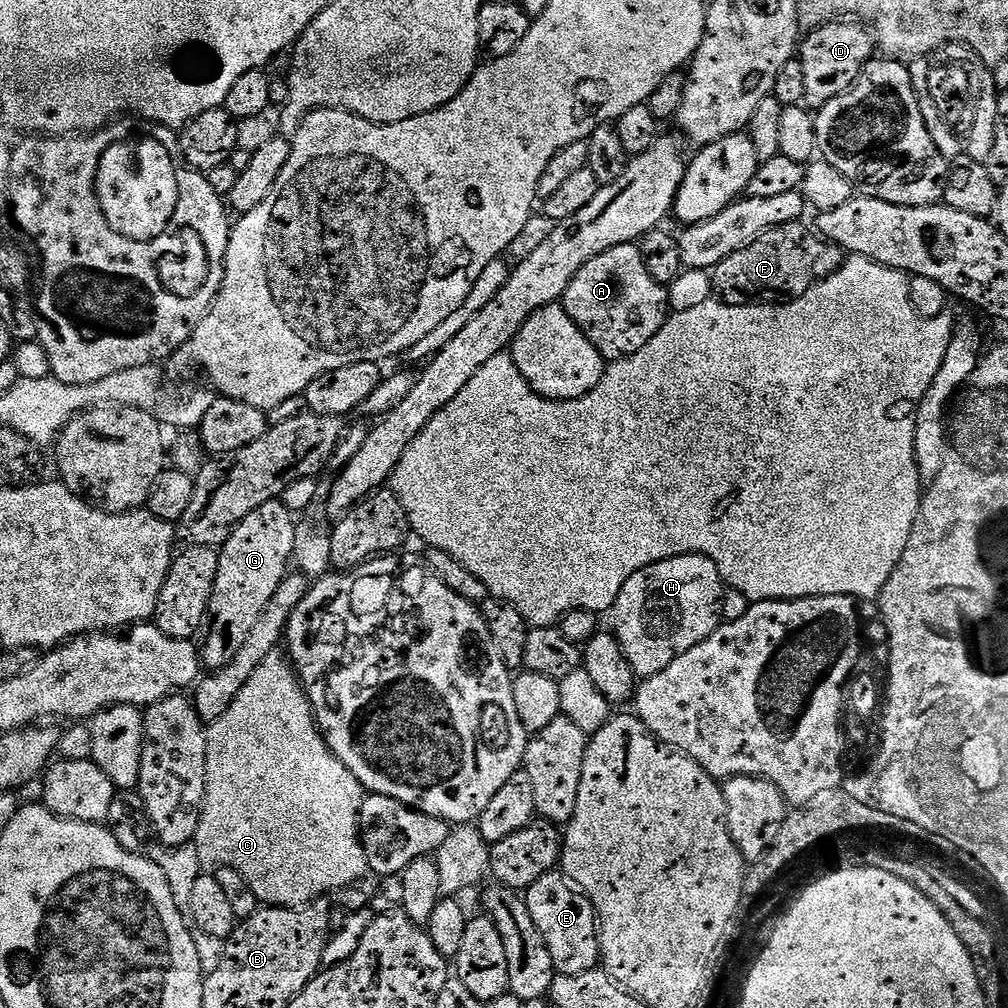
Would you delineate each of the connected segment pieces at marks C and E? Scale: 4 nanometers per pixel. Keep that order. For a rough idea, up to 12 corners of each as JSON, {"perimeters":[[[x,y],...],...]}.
{"perimeters":[[[281,649],[207,727],[194,841],[267,907],[369,875]],[[563,871],[526,889],[559,975],[601,963],[600,917]]]}

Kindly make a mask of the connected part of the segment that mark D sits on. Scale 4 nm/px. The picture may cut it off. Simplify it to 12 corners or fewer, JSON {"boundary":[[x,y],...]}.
{"boundary":[[833,22],[803,37],[806,104],[851,88],[873,59],[863,23]]}

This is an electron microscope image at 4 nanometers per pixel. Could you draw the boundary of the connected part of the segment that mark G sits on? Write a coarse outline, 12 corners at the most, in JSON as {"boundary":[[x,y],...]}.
{"boundary":[[280,500],[219,549],[205,669],[246,646],[293,563],[298,525]]}

